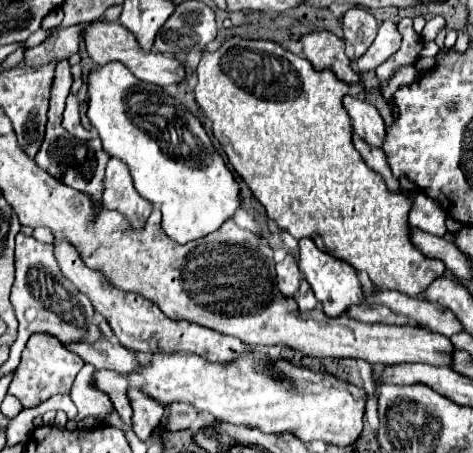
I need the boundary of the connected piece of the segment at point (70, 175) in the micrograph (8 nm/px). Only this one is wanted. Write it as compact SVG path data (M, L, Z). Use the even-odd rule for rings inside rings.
M67 60L57 64L53 82L51 82L51 96L49 96L49 112L47 112L47 130L45 130L45 140L41 144L39 154L35 156L35 162L43 168L49 170L55 178L59 178L61 182L65 182L67 186L87 192L91 194L93 204L101 206L101 192L103 192L103 172L105 172L105 164L109 160L109 156L103 152L101 148L101 140L99 138L91 138L91 140L79 140L75 136L71 136L67 130L63 130L61 126L61 114L65 110L65 98L69 94L71 88L71 72L69 72L69 64ZM59 160L71 160L69 164L61 164Z

